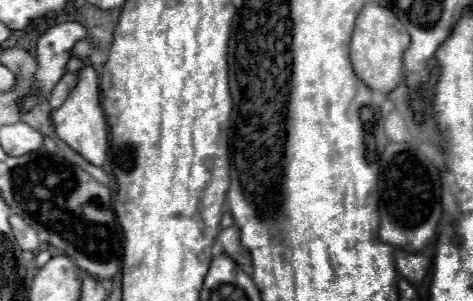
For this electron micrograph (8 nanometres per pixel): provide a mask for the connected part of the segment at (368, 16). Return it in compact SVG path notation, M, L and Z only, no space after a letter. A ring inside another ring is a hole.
M369 2L363 6L363 10L357 16L355 32L351 38L351 64L355 74L375 92L389 94L395 90L395 86L401 82L403 76L403 52L409 48L411 40L405 32L405 26L389 12L387 8L381 8L375 2Z

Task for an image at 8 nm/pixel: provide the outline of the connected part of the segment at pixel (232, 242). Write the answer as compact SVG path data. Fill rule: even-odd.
M235 224L229 226L229 228L223 228L223 230L219 232L217 240L219 240L223 252L225 252L227 256L231 256L239 266L249 266L249 264L251 264L251 256L249 256L249 252L241 246L241 242L239 242L239 228L237 228Z

